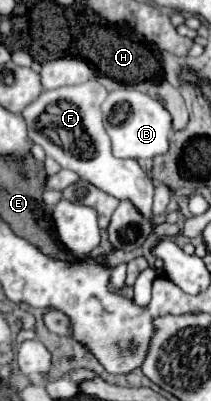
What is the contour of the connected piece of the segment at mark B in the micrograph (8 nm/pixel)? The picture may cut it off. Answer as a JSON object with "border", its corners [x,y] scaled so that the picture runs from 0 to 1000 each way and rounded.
{"border":[[[573,214],[517,229],[507,249],[479,264],[488,309],[536,359],[536,384],[555,394],[735,394],[801,374],[801,334],[810,334],[810,284],[801,274],[706,234],[649,229],[621,214]]]}

